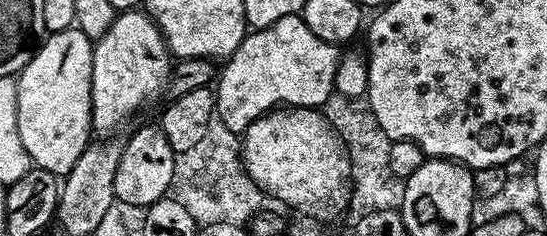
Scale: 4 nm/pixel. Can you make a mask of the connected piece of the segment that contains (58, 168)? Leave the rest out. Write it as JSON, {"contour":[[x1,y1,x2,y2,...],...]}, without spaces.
{"contour":[[71,28,57,33,48,33,40,50,25,60,16,81,16,130,26,147,33,166,57,175,67,175,85,149,89,148,88,133,92,127,92,51,93,38,87,37,81,29]]}

